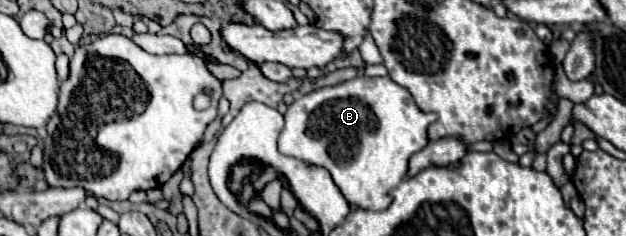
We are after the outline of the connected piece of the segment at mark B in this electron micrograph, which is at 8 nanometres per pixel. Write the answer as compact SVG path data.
M358 75L350 81L332 87L320 87L294 99L294 103L288 105L284 121L286 125L278 141L282 155L328 169L342 195L354 209L382 211L392 203L392 189L396 189L396 185L408 173L410 157L428 145L428 125L436 121L436 113L418 109L410 91L394 83L390 77Z

